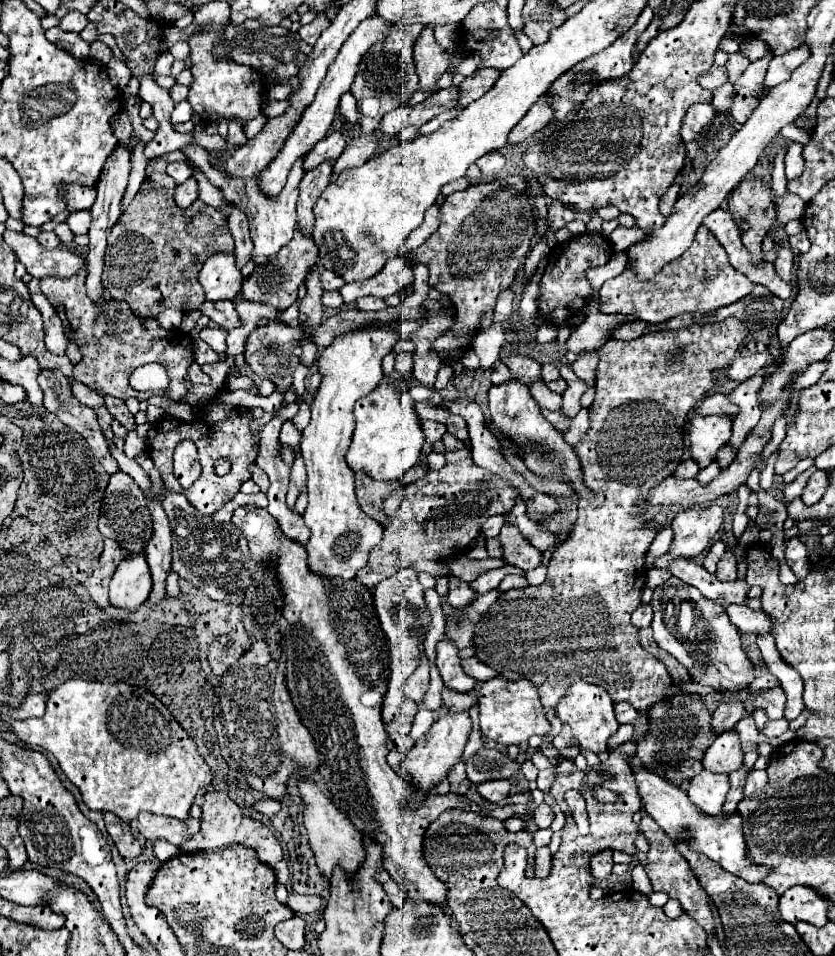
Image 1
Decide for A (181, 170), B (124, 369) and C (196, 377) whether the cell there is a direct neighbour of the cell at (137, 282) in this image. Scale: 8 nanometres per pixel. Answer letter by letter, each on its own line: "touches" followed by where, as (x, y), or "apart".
A: touches (171, 177)
B: touches (130, 309)
C: apart

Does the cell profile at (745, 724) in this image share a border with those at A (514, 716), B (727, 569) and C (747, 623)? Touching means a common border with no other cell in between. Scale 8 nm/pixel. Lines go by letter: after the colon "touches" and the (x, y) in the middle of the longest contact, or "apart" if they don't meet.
A: apart
B: apart
C: apart

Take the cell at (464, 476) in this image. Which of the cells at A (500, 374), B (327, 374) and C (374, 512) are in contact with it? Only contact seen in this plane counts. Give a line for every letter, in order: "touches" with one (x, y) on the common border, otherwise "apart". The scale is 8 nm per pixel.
A: apart
B: touches (370, 551)
C: touches (383, 504)

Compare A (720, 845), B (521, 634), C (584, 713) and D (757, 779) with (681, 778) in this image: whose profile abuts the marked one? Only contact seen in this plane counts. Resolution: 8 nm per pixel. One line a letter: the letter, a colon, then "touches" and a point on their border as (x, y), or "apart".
A: touches (657, 774)
B: touches (657, 702)
C: apart
D: apart

